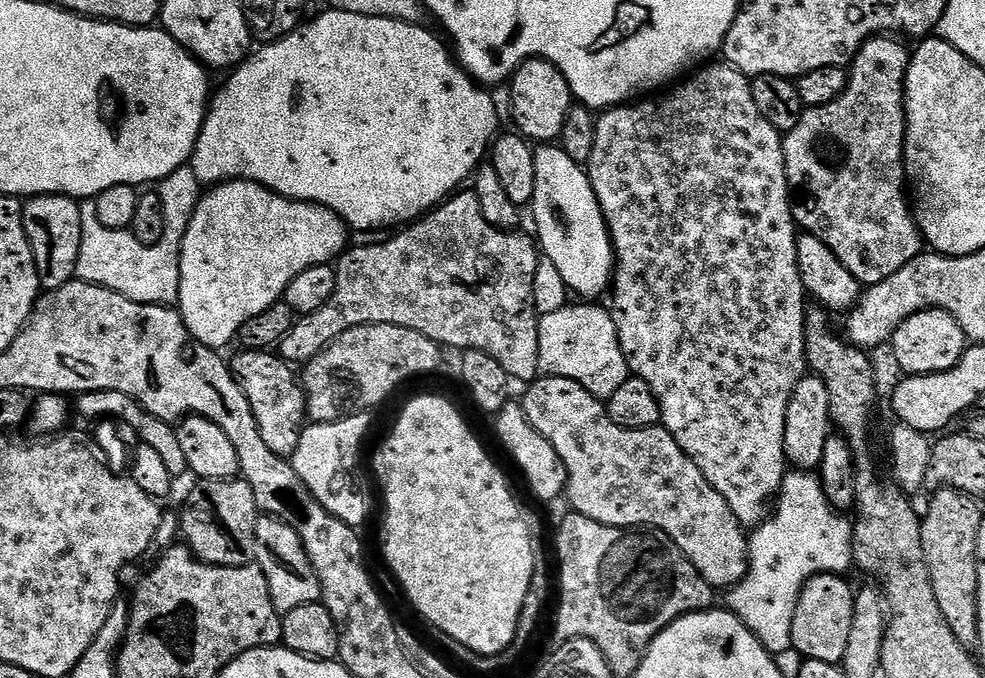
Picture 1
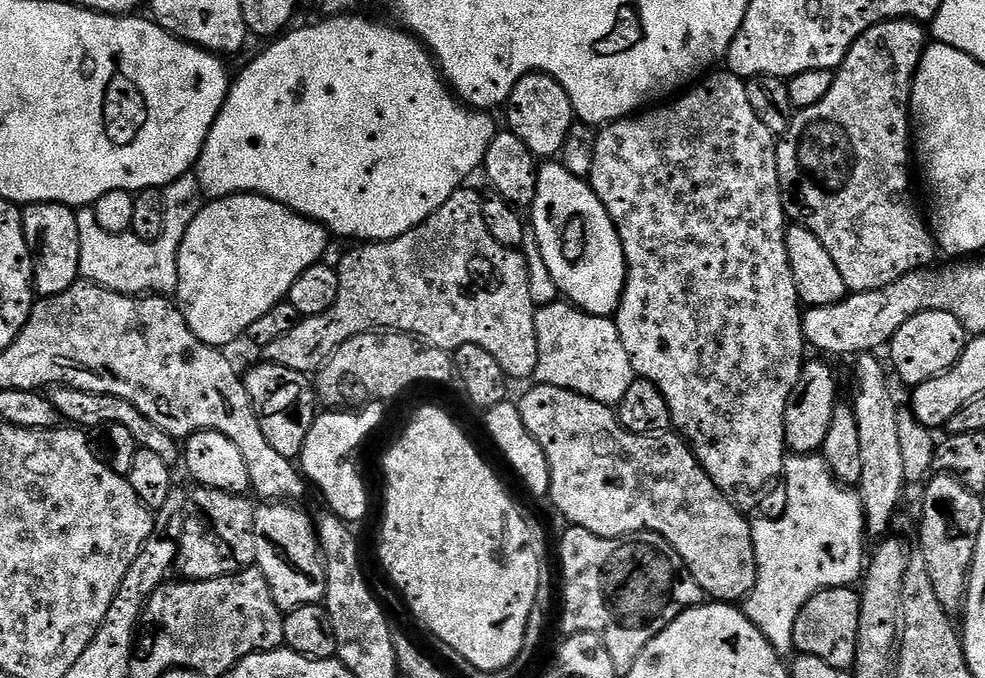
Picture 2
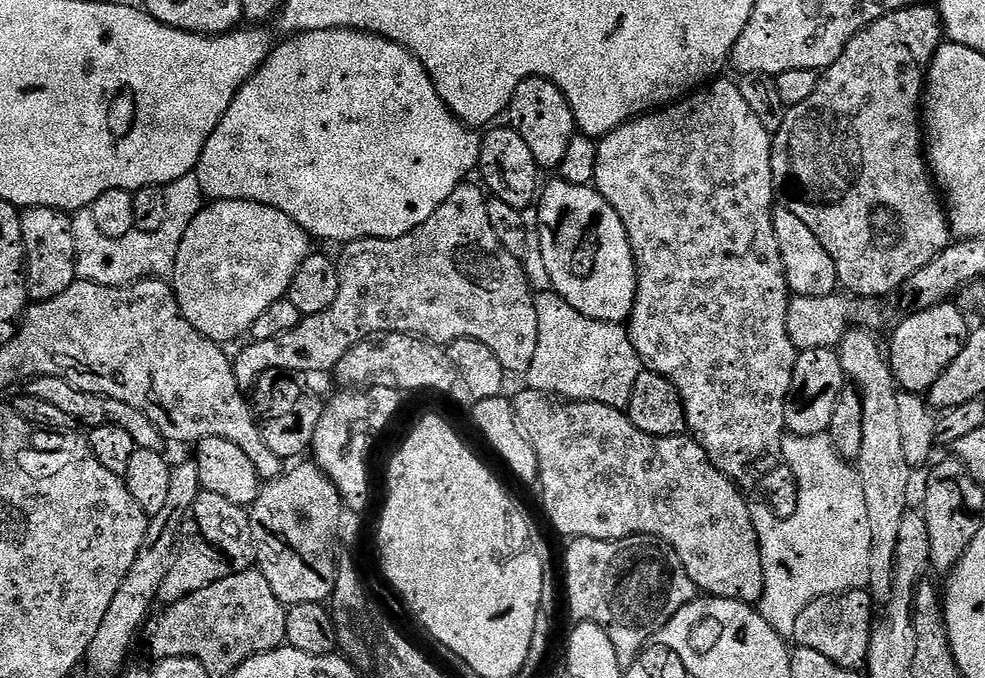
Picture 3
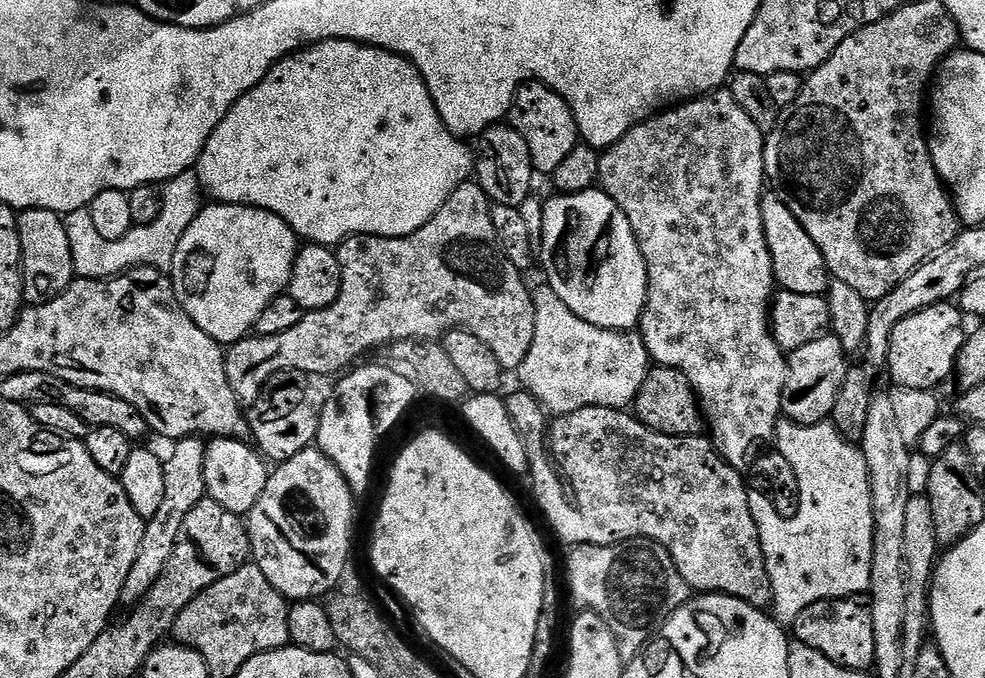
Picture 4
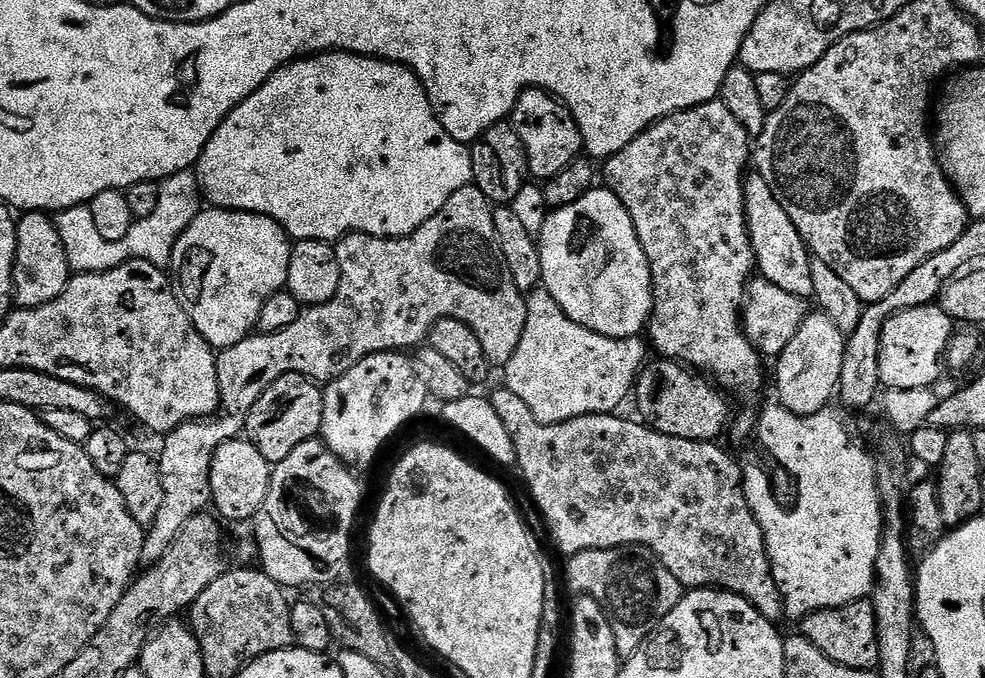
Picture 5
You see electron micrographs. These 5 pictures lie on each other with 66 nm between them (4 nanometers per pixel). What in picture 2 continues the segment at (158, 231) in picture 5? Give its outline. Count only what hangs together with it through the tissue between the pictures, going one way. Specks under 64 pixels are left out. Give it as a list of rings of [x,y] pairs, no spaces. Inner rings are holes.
[[[195,174],[178,178],[163,189],[164,232],[157,240],[140,240],[131,234],[119,236],[102,230],[96,221],[96,209],[84,206],[76,212],[78,238],[82,246],[80,275],[89,284],[97,284],[127,296],[172,294],[178,286],[178,254],[190,222],[204,209],[206,197]]]

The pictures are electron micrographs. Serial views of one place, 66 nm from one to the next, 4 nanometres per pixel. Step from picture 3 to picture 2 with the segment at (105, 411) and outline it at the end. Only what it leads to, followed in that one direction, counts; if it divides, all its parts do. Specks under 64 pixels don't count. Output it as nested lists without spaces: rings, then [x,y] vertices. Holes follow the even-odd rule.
[[[56,386],[51,389],[50,399],[53,406],[58,410],[61,421],[67,422],[69,425],[81,430],[93,430],[92,428],[98,427],[99,424],[102,424],[102,426],[121,424],[127,430],[130,430],[130,434],[133,435],[139,447],[158,454],[158,458],[162,458],[162,462],[166,462],[170,466],[176,466],[176,464],[181,463],[182,448],[178,443],[177,437],[166,434],[166,430],[154,426],[154,422],[150,422],[150,418],[146,418],[146,414],[142,414],[142,410],[138,410],[138,406],[134,406],[122,398],[83,392],[77,388]]]

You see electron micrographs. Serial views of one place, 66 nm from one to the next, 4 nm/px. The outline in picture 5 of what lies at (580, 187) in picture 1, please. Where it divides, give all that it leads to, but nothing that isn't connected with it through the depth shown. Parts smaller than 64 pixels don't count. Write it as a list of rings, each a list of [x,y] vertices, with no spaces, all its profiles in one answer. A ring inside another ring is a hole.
[[[607,186],[593,187],[592,191],[587,192],[582,198],[578,198],[578,202],[570,202],[570,206],[562,206],[549,211],[538,235],[538,247],[542,258],[542,288],[553,296],[554,302],[579,326],[596,331],[600,335],[606,335],[610,339],[639,337],[647,329],[648,319],[652,317],[652,275],[650,274],[650,266],[646,254],[638,242],[634,222],[630,222],[630,214],[626,214],[626,206],[622,206],[622,202],[618,202],[618,198]]]

